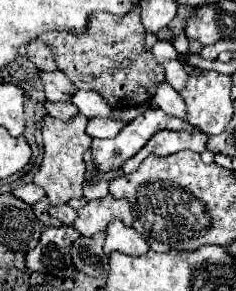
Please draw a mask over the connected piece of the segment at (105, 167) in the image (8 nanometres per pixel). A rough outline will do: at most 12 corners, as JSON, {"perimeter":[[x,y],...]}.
{"perimeter":[[149,108],[111,140],[93,140],[99,172],[119,170],[159,130],[197,130]]}

